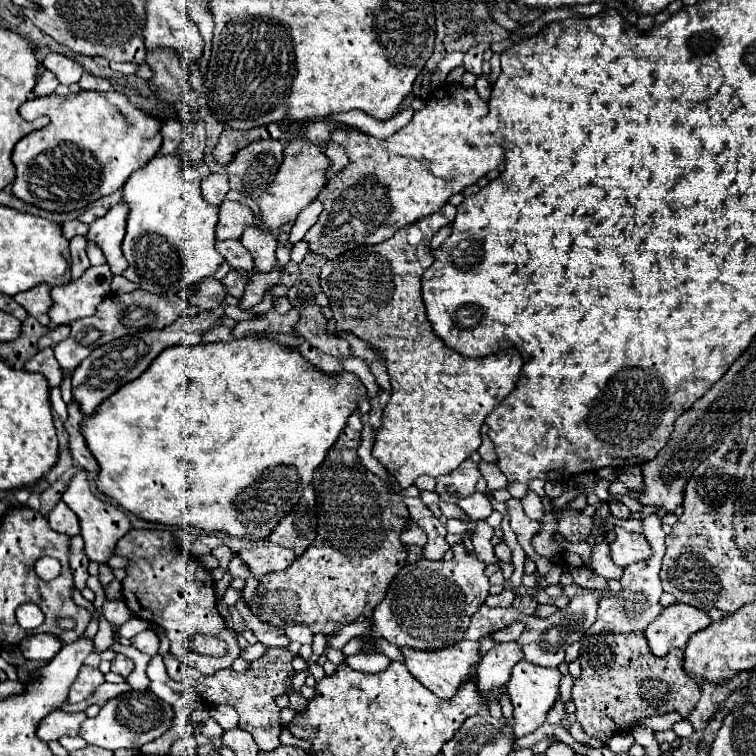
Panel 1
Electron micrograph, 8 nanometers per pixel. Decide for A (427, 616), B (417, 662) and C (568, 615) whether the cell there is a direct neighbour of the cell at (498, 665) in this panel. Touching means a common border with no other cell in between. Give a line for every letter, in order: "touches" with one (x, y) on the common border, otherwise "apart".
A: apart
B: touches (477, 668)
C: touches (521, 649)

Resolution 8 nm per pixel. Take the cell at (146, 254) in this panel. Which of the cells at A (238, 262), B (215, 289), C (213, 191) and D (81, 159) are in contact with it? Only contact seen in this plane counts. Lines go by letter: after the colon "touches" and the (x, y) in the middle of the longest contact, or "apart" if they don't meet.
A: touches (218, 251)
B: touches (195, 284)
C: touches (204, 198)
D: touches (137, 170)

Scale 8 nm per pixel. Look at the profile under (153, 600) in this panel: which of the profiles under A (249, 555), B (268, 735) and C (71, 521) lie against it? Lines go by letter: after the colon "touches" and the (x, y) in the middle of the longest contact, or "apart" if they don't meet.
A: apart
B: touches (195, 668)
C: apart

